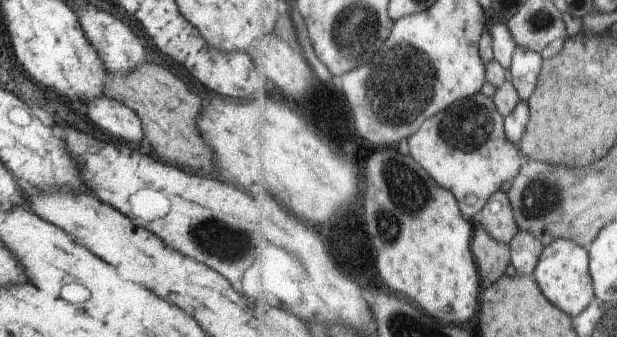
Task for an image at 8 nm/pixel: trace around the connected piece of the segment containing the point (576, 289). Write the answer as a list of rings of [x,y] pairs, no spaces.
[[[558,238],[554,244],[547,245],[534,278],[540,282],[548,298],[554,304],[577,317],[586,312],[598,298],[591,269],[592,261],[593,258],[588,247],[582,246],[570,238]]]

